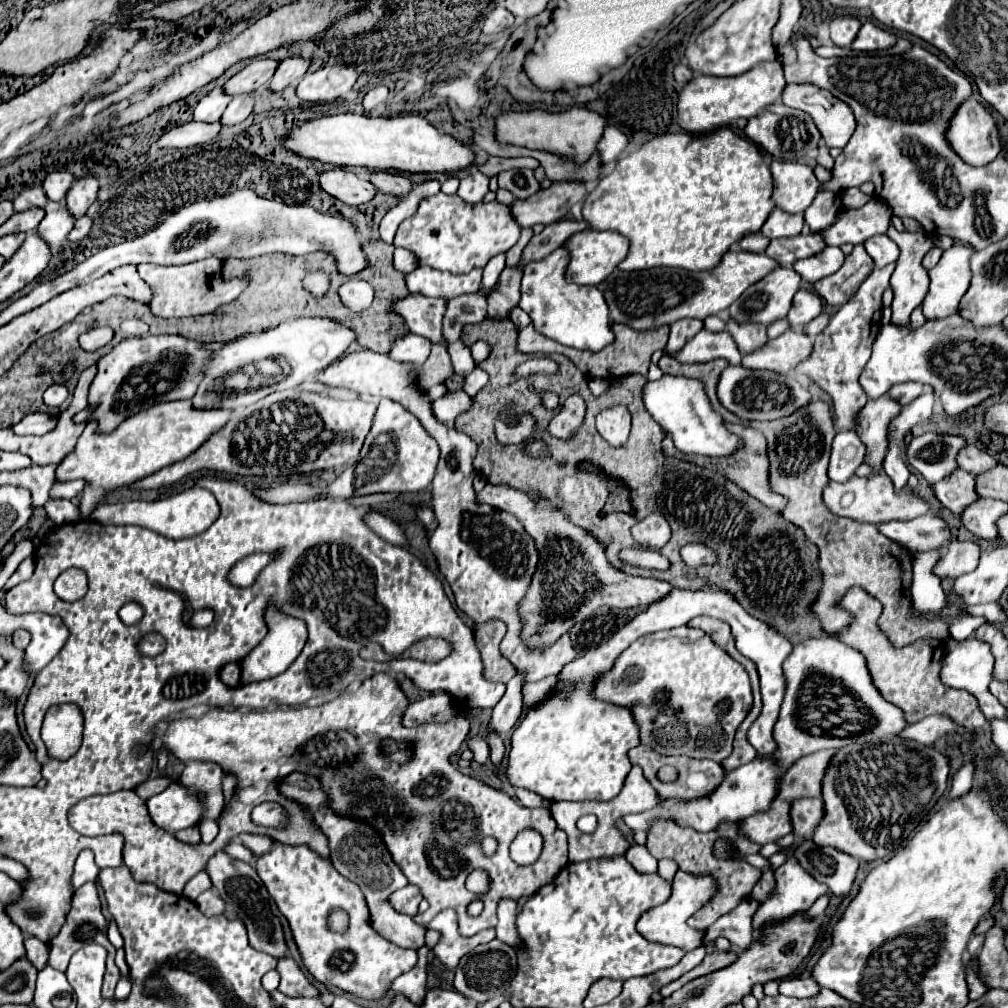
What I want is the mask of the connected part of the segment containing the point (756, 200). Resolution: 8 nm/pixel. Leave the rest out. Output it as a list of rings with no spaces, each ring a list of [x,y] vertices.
[[[730,128],[708,134],[662,134],[646,142],[638,152],[620,158],[612,172],[600,178],[584,204],[584,220],[594,230],[614,230],[630,240],[630,252],[620,270],[646,270],[654,266],[674,266],[684,270],[712,270],[722,256],[744,236],[762,228],[776,204],[772,202],[772,172],[762,152],[750,140],[740,138]]]

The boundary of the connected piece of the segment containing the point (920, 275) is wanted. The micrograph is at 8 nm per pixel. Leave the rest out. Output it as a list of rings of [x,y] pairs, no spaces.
[[[890,224],[888,232],[886,232],[888,238],[892,238],[898,248],[900,248],[900,258],[896,262],[896,270],[890,278],[890,288],[894,290],[894,302],[892,302],[892,324],[898,324],[898,326],[908,326],[908,318],[910,318],[910,312],[922,304],[924,300],[924,294],[928,292],[928,272],[922,268],[922,258],[924,254],[934,246],[932,238],[926,234],[926,232],[896,232],[896,228]]]

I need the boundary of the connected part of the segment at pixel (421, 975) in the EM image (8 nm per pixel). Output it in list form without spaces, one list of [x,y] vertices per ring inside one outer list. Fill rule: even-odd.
[[[422,946],[418,950],[418,964],[392,982],[392,990],[410,998],[410,1002],[416,1002],[416,1006],[420,1006],[426,994],[426,954],[428,946]]]

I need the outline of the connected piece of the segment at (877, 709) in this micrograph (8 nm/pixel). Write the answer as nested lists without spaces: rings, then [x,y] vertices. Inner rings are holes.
[[[832,636],[808,638],[794,646],[792,654],[784,660],[786,694],[776,722],[776,750],[766,758],[754,758],[752,762],[728,772],[712,794],[690,800],[690,802],[664,802],[642,814],[628,814],[624,822],[628,828],[646,830],[654,820],[672,820],[682,828],[696,832],[716,830],[722,822],[742,822],[752,814],[768,810],[780,790],[782,776],[802,756],[814,754],[824,748],[842,748],[848,744],[872,742],[886,734],[898,734],[906,722],[904,714],[886,702],[874,688],[866,668],[866,660],[854,648],[838,642]],[[848,700],[848,702],[832,702]],[[832,708],[838,712],[832,714]],[[850,708],[850,714],[840,710]]]

